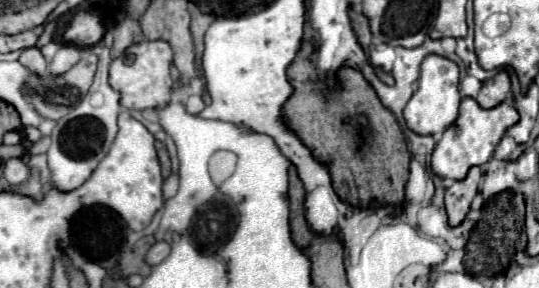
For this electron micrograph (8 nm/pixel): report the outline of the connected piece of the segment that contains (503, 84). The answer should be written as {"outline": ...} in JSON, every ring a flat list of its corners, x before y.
{"outline":[[499,71,493,79,483,83,483,89,477,95,477,103,485,109,491,109,495,105,499,105,501,101,507,99,511,91,511,83,509,83,509,75,505,71]]}

